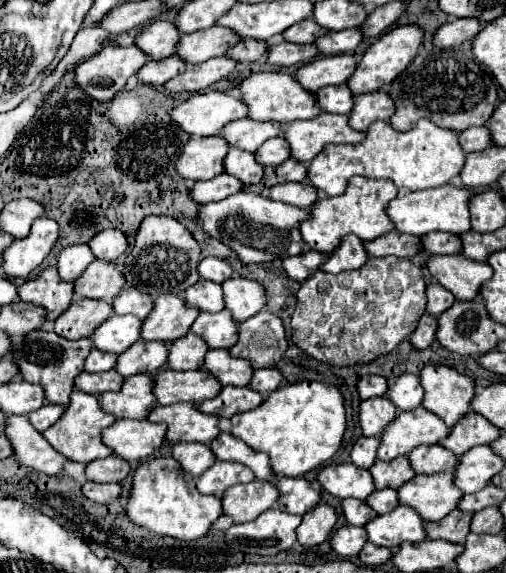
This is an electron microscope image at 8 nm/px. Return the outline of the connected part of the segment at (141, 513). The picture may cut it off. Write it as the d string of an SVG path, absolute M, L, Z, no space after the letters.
M159 456L141 462L133 470L133 484L125 512L133 524L139 524L151 532L167 534L179 540L197 540L209 530L211 522L221 516L221 500L199 494L195 488L195 478L183 472L175 458Z

